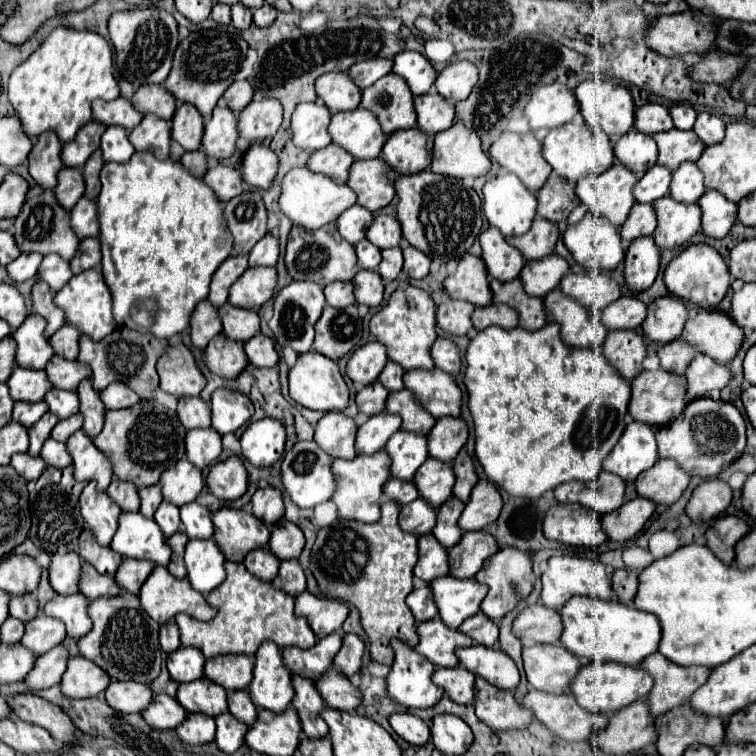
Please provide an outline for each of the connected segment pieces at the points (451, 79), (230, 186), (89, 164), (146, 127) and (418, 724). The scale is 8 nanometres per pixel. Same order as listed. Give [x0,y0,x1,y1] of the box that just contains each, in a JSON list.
[[436,61,478,103],[202,165,244,203],[82,149,104,199],[130,115,170,159],[388,713,430,745]]

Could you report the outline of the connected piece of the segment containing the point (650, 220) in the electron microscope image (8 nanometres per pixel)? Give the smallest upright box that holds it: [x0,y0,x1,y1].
[620,203,656,245]

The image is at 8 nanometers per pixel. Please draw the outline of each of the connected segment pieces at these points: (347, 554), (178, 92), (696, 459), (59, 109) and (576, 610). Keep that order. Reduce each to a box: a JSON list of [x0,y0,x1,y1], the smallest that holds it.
[[310,501,418,665],[164,27,248,119],[654,399,746,479],[8,27,120,141],[560,597,660,665]]

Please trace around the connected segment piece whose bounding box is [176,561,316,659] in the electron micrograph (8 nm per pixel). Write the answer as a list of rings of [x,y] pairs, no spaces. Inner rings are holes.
[[[226,561],[226,581],[206,595],[206,601],[218,609],[214,621],[198,621],[190,615],[178,615],[180,641],[184,647],[198,647],[208,659],[226,653],[254,655],[262,641],[270,639],[278,647],[302,647],[308,649],[316,643],[316,635],[310,629],[306,617],[294,613],[294,597],[272,587],[272,583],[256,579],[242,563]]]

